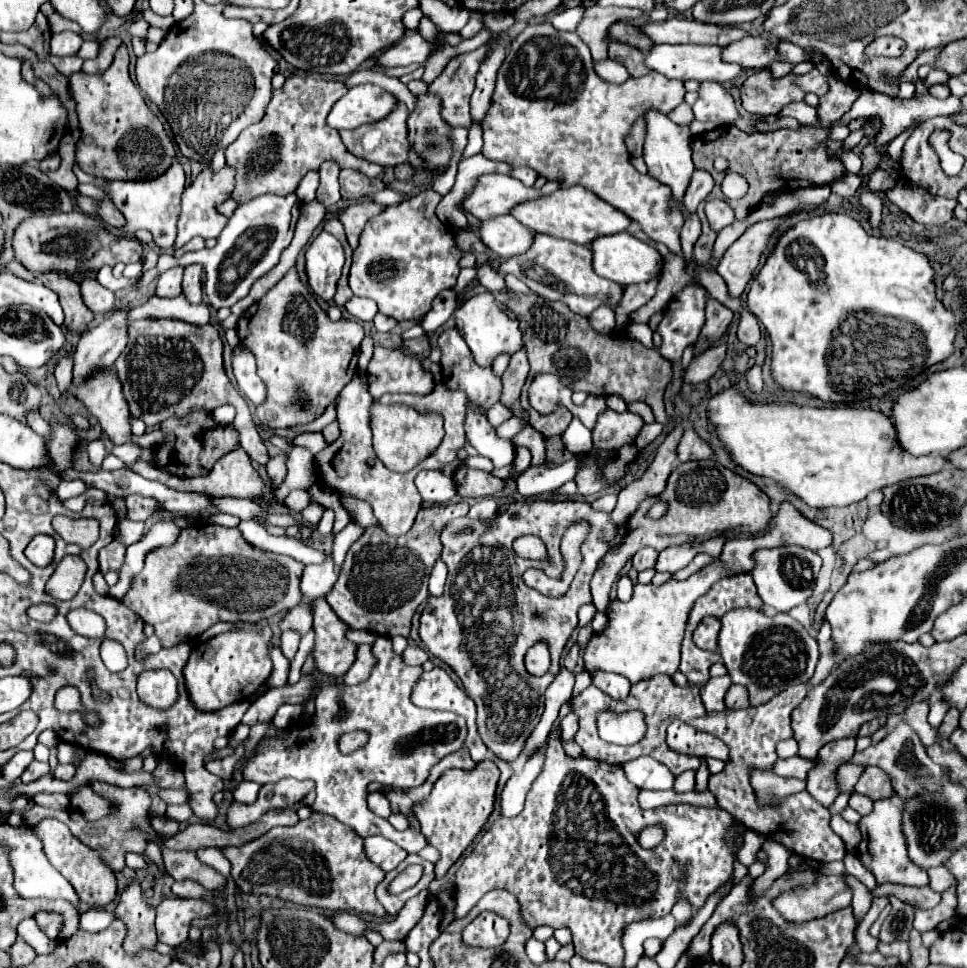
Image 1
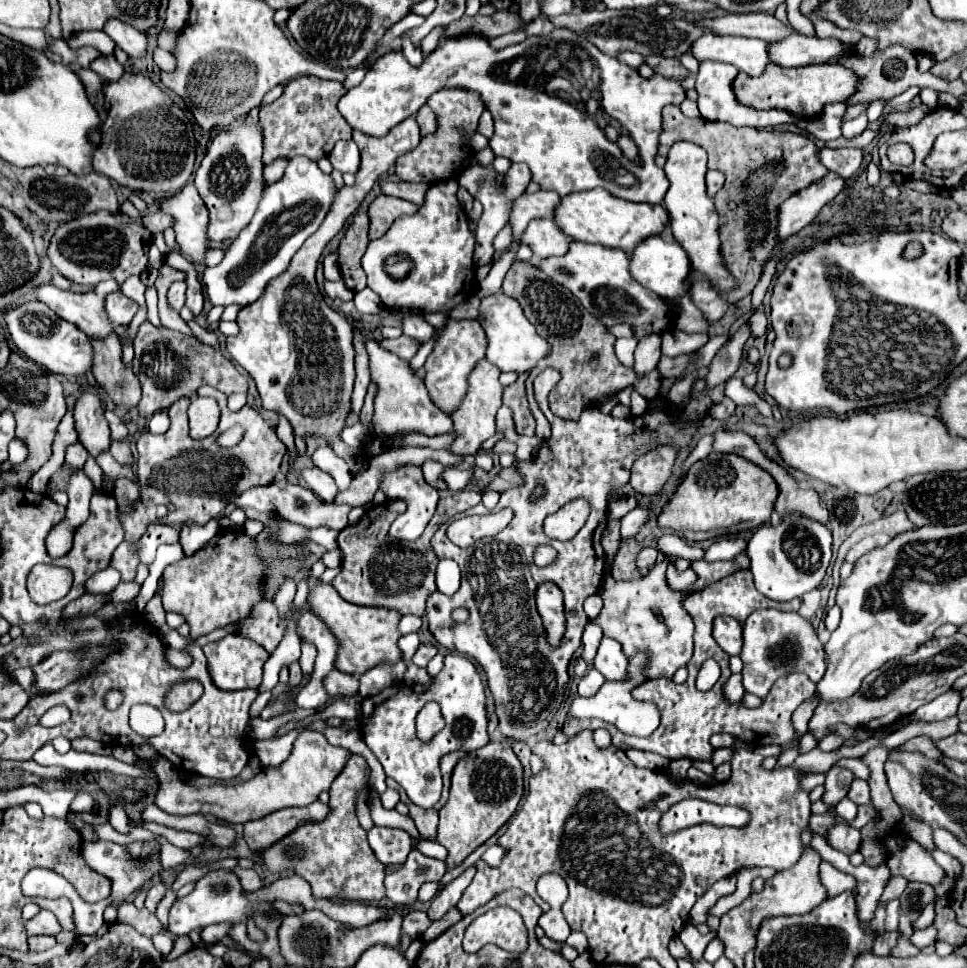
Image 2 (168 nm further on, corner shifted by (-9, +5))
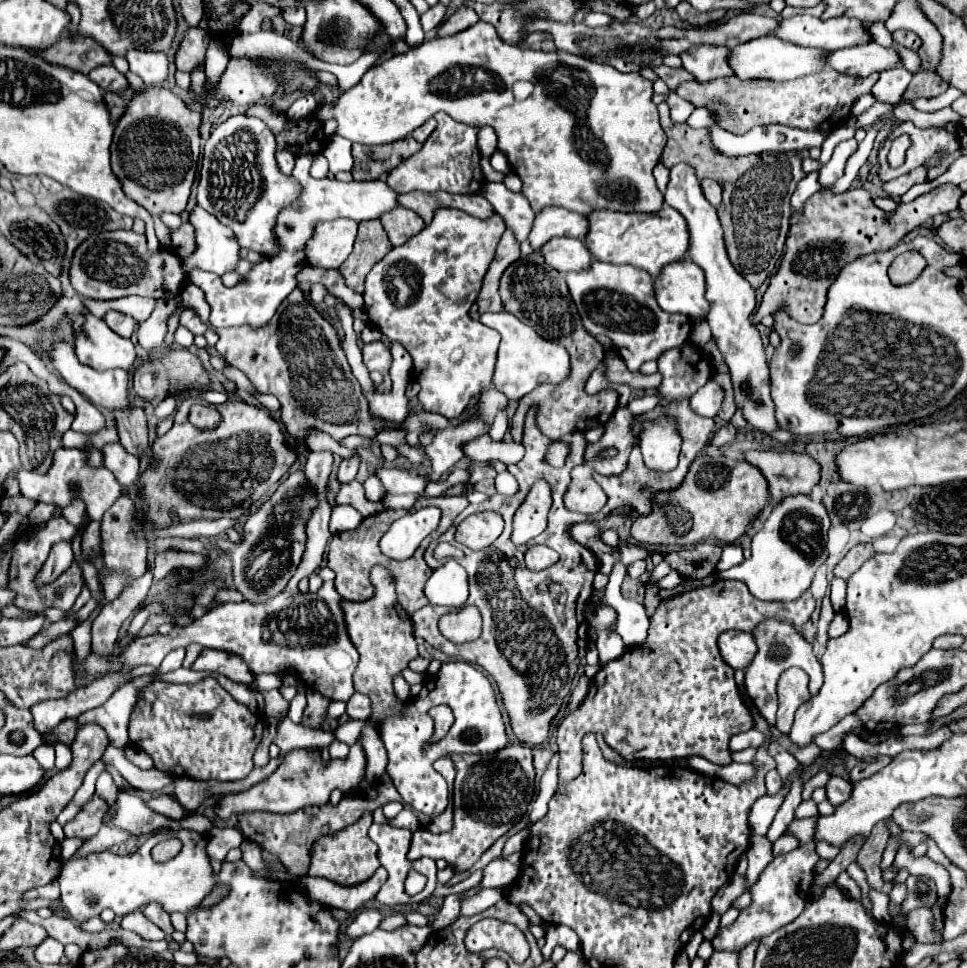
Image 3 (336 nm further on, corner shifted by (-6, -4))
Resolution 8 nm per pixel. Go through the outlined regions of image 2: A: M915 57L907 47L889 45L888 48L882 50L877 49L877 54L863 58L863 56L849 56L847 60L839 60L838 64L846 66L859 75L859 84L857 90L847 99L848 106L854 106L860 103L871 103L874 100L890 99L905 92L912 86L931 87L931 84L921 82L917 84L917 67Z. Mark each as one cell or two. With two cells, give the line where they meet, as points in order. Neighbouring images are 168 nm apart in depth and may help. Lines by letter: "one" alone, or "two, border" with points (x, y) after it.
A: one

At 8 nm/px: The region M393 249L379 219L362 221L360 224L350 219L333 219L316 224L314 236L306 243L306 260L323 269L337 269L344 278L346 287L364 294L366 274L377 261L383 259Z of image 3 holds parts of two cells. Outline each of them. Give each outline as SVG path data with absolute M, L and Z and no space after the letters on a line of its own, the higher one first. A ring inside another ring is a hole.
M333 219L316 224L314 236L306 243L306 260L323 269L338 269L351 251L358 224L350 219Z
M379 219L360 222L353 251L337 269L346 281L346 287L364 294L366 274L391 249L393 247Z

